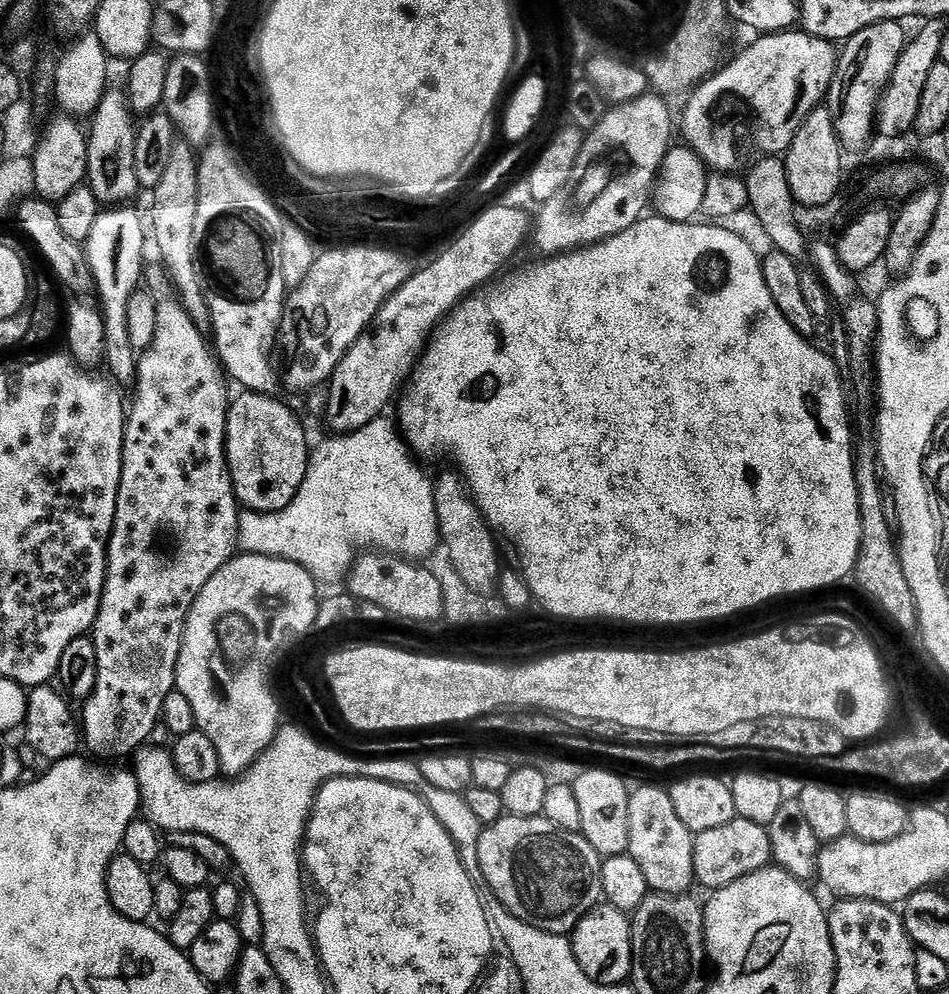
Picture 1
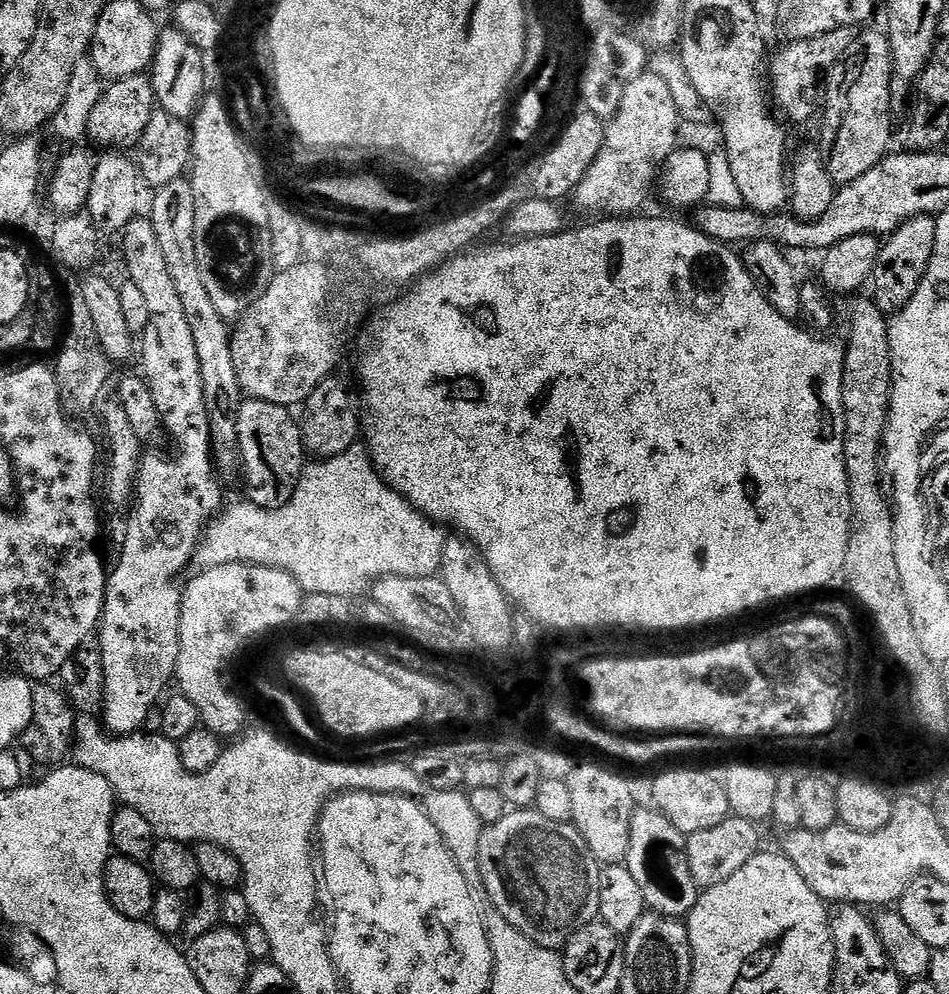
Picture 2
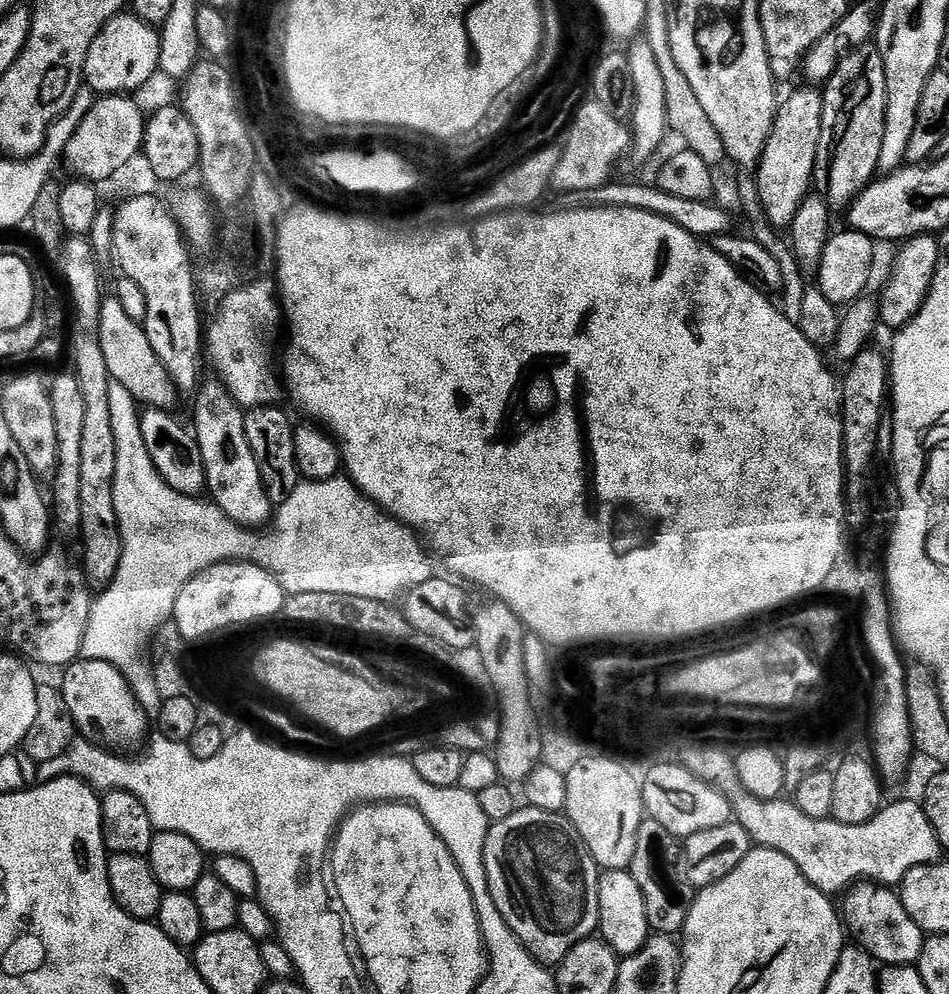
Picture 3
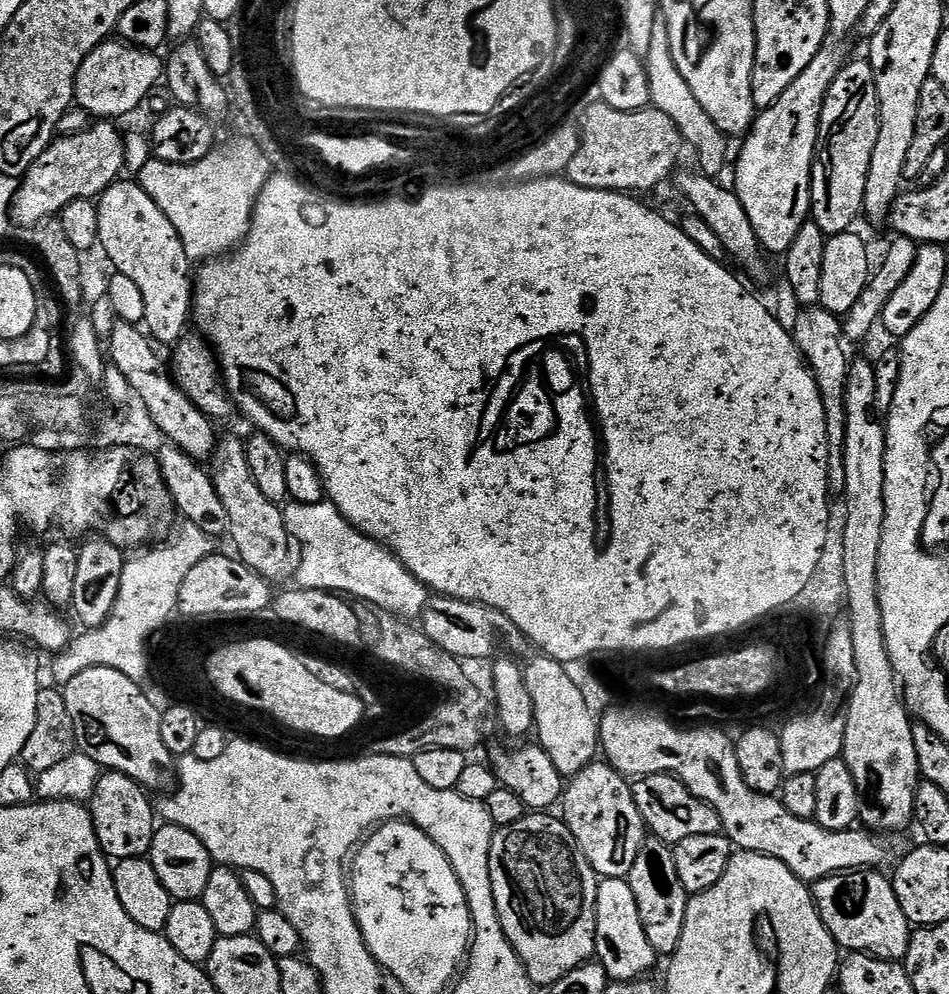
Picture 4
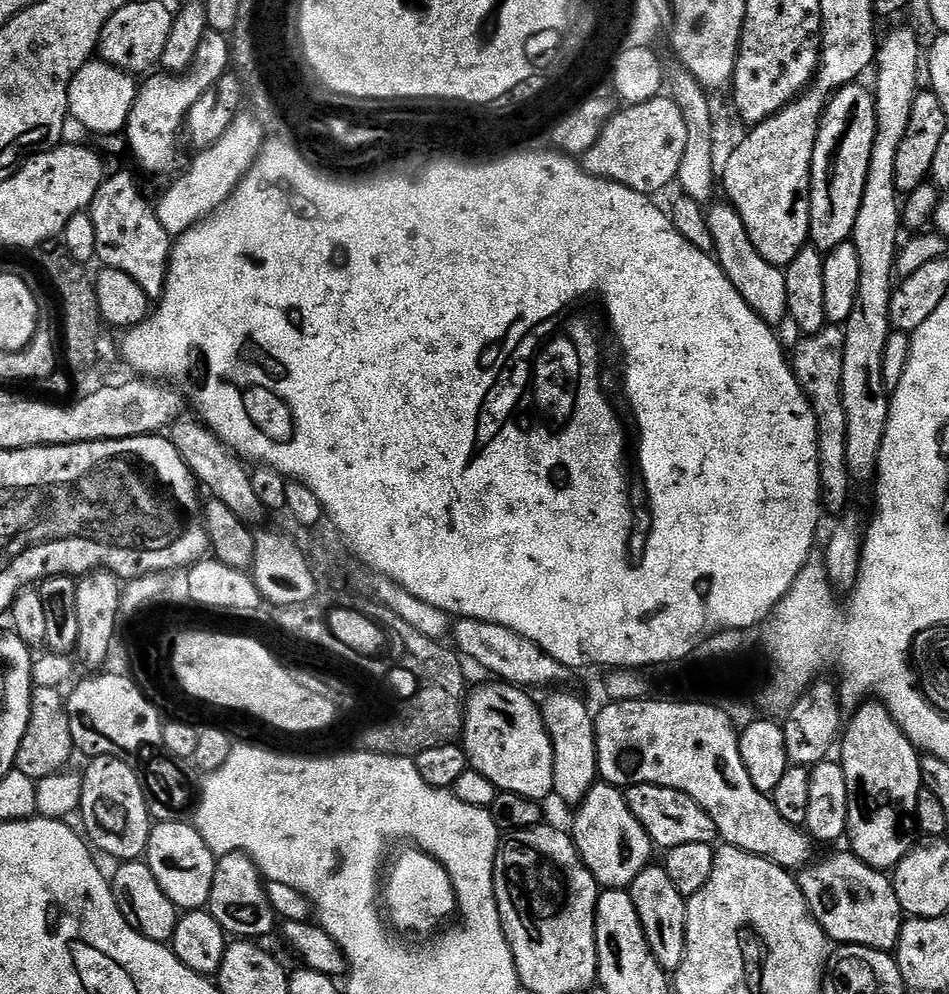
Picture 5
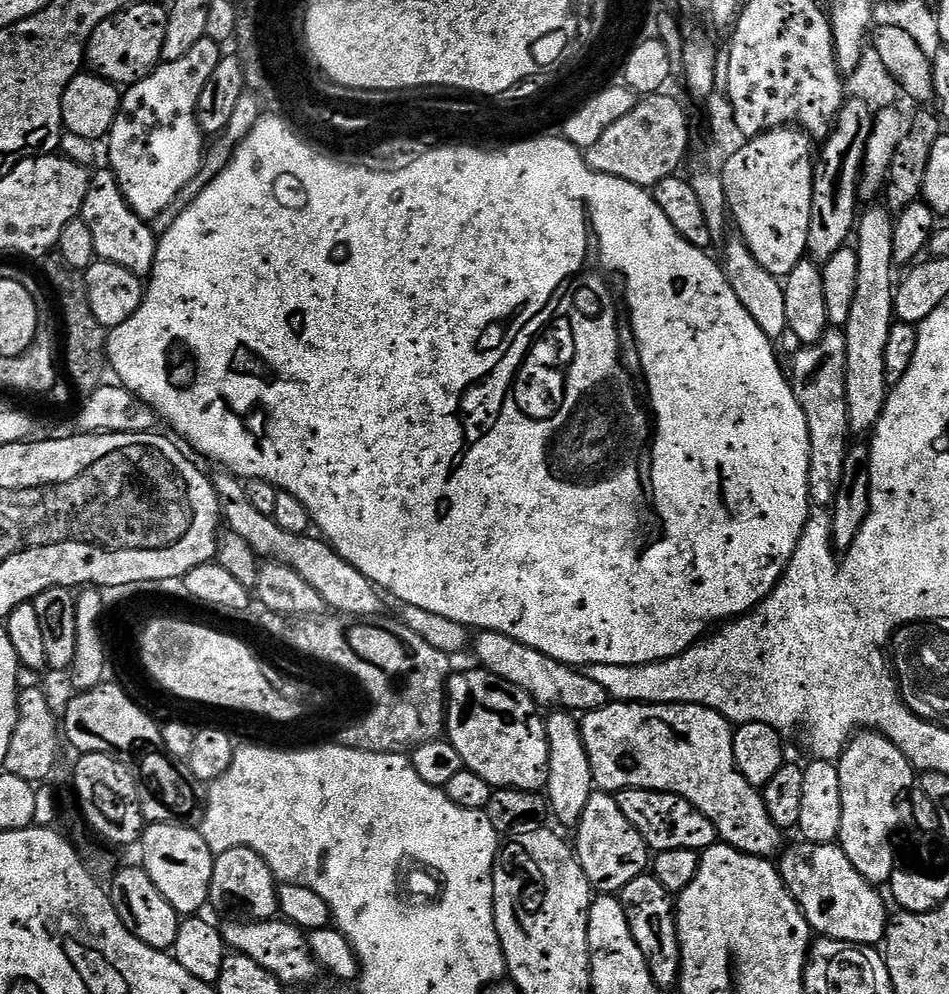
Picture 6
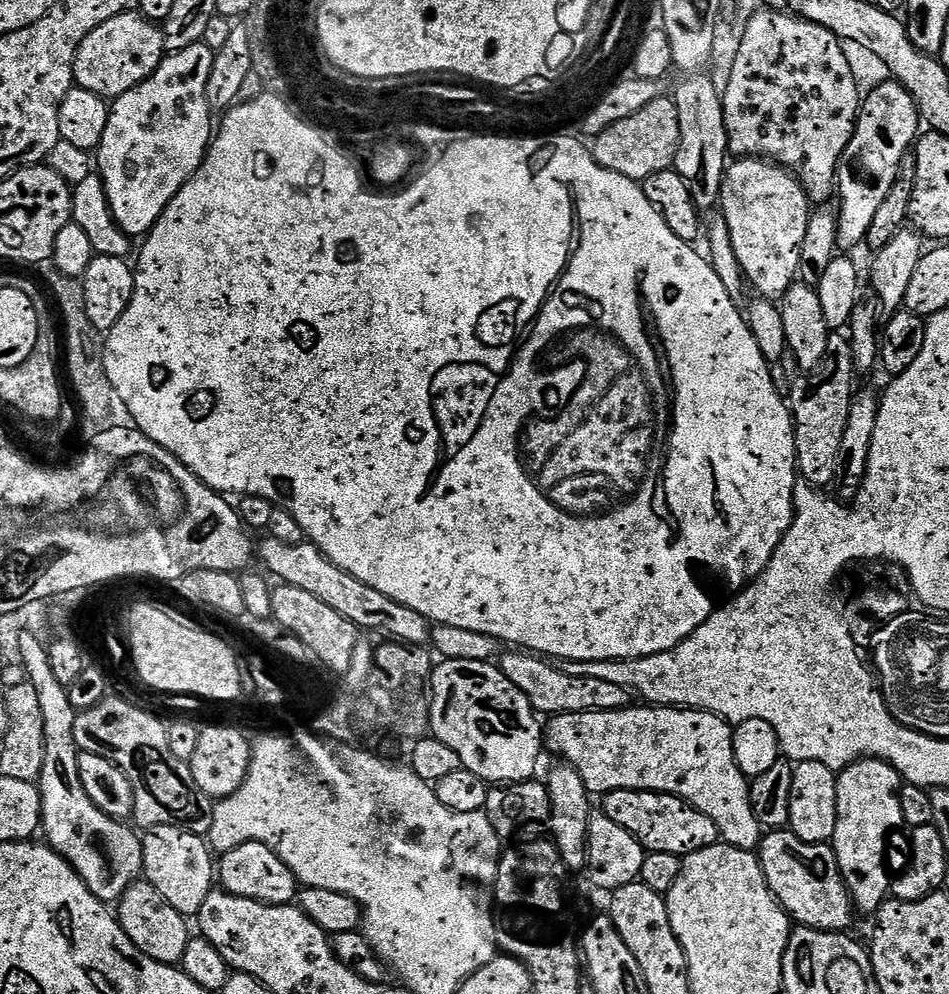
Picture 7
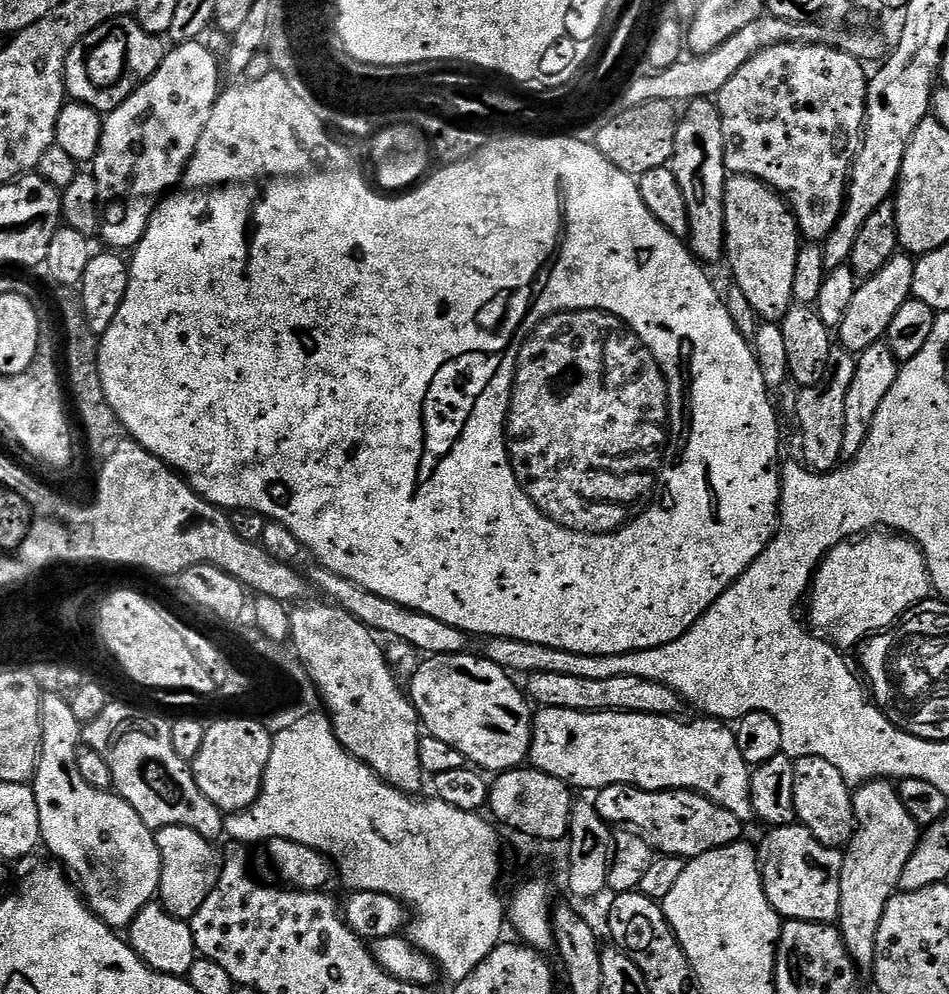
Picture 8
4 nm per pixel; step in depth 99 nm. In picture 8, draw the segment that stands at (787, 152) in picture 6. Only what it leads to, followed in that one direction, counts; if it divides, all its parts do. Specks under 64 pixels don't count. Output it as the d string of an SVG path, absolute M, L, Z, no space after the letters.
M732 176L724 185L724 249L726 253L726 261L728 260L728 268L732 271L732 276L736 279L734 288L741 291L746 296L747 302L753 308L757 317L764 322L779 322L784 319L784 315L788 313L788 309L793 307L792 287L794 286L794 270L795 260L801 250L802 244L798 239L798 229L794 223L793 217L790 215L790 209L782 199L779 192L772 191L768 185L760 180L754 179L752 176Z

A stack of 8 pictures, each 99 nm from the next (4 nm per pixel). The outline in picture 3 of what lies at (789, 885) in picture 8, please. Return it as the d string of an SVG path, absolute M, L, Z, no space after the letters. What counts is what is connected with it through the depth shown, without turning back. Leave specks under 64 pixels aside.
M857 882L843 893L838 912L849 933L856 935L855 943L863 948L873 961L884 966L912 966L920 959L926 933L906 914L899 895L891 887L875 882Z

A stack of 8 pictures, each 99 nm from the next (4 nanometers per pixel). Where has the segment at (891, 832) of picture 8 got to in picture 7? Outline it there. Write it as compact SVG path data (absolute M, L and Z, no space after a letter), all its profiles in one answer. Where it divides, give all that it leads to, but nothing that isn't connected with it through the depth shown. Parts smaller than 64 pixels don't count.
M861 758L855 760L849 768L836 777L836 825L832 835L830 846L836 851L836 861L840 872L844 875L844 885L852 895L852 903L868 914L874 914L884 901L890 896L890 875L888 876L888 864L884 861L884 851L888 848L888 835L904 824L902 818L902 802L900 801L900 789L902 778L898 770L886 760L874 760Z

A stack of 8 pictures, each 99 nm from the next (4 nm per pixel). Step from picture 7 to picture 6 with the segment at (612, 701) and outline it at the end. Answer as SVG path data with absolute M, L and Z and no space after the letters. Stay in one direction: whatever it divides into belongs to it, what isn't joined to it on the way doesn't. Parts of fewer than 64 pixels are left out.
M480 632L475 637L476 656L479 667L485 672L494 674L506 682L522 689L530 699L544 710L563 710L573 714L593 712L605 708L610 703L610 697L598 682L586 678L586 674L579 667L563 664L506 634L497 632Z

